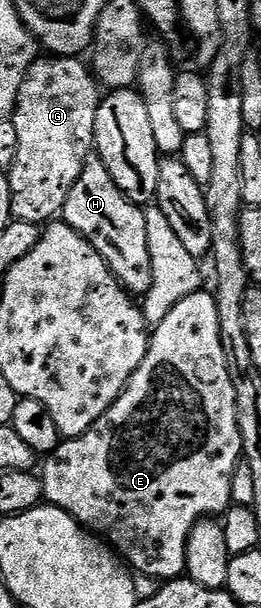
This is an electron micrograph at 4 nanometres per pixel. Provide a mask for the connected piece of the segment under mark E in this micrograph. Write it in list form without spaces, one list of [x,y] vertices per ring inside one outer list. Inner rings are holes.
[[[198,292],[179,300],[179,304],[175,304],[175,308],[167,312],[164,320],[156,323],[149,339],[149,352],[143,364],[133,374],[112,408],[85,434],[62,441],[61,445],[44,459],[45,471],[40,471],[39,474],[41,487],[45,489],[44,501],[48,505],[59,507],[60,510],[71,515],[82,528],[104,539],[138,575],[146,574],[149,578],[161,578],[160,580],[176,580],[186,573],[187,546],[193,529],[197,522],[208,519],[210,516],[224,515],[228,511],[233,500],[231,480],[238,466],[243,462],[235,384],[231,380],[229,361],[221,339],[217,299],[212,293],[205,293]]]

